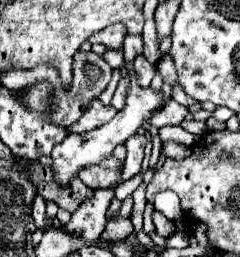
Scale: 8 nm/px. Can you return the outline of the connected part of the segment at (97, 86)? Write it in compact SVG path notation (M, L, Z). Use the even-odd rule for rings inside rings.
M77 52L73 58L73 84L71 84L71 88L65 88L65 92L59 92L53 102L53 104L57 104L55 122L59 122L63 126L71 126L73 122L77 122L83 116L83 112L87 110L89 102L95 100L107 88L111 74L113 74L113 68L103 60L103 56L99 56L95 52ZM85 62L99 64L103 70L103 78L97 82L87 78L83 72Z

